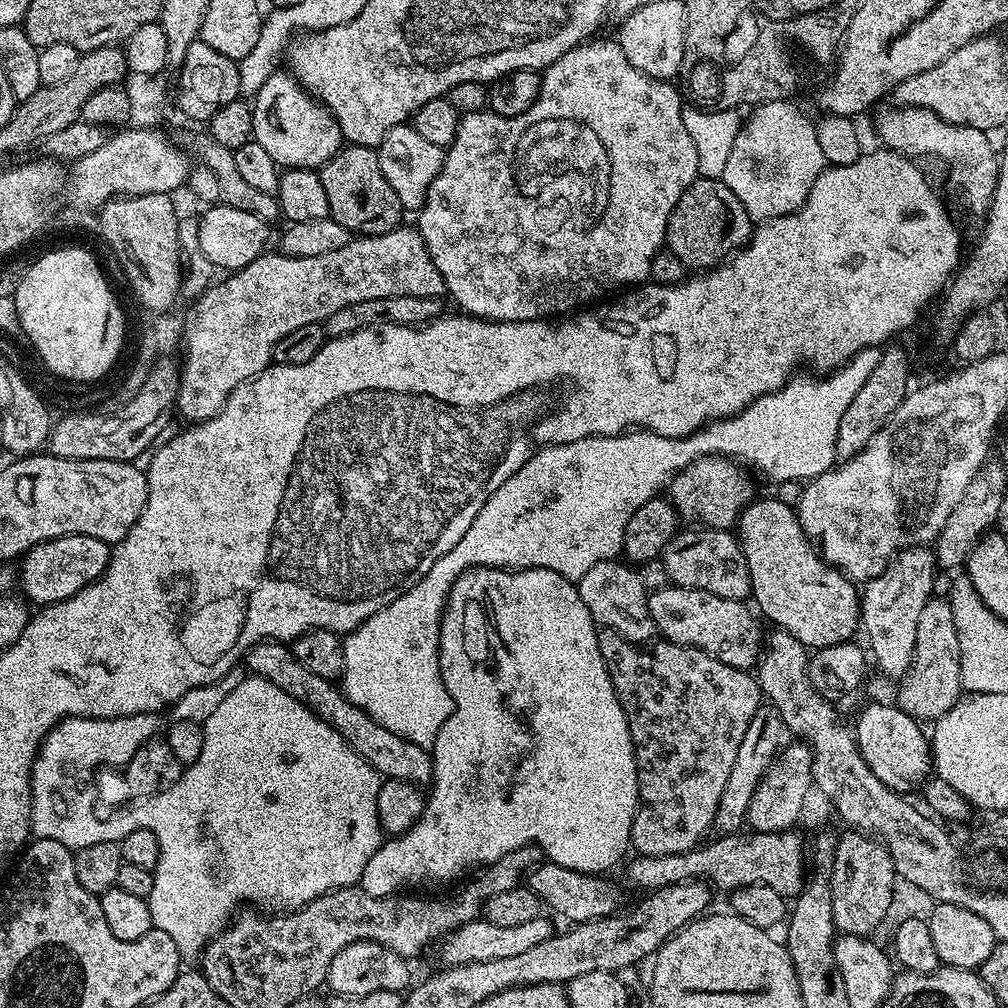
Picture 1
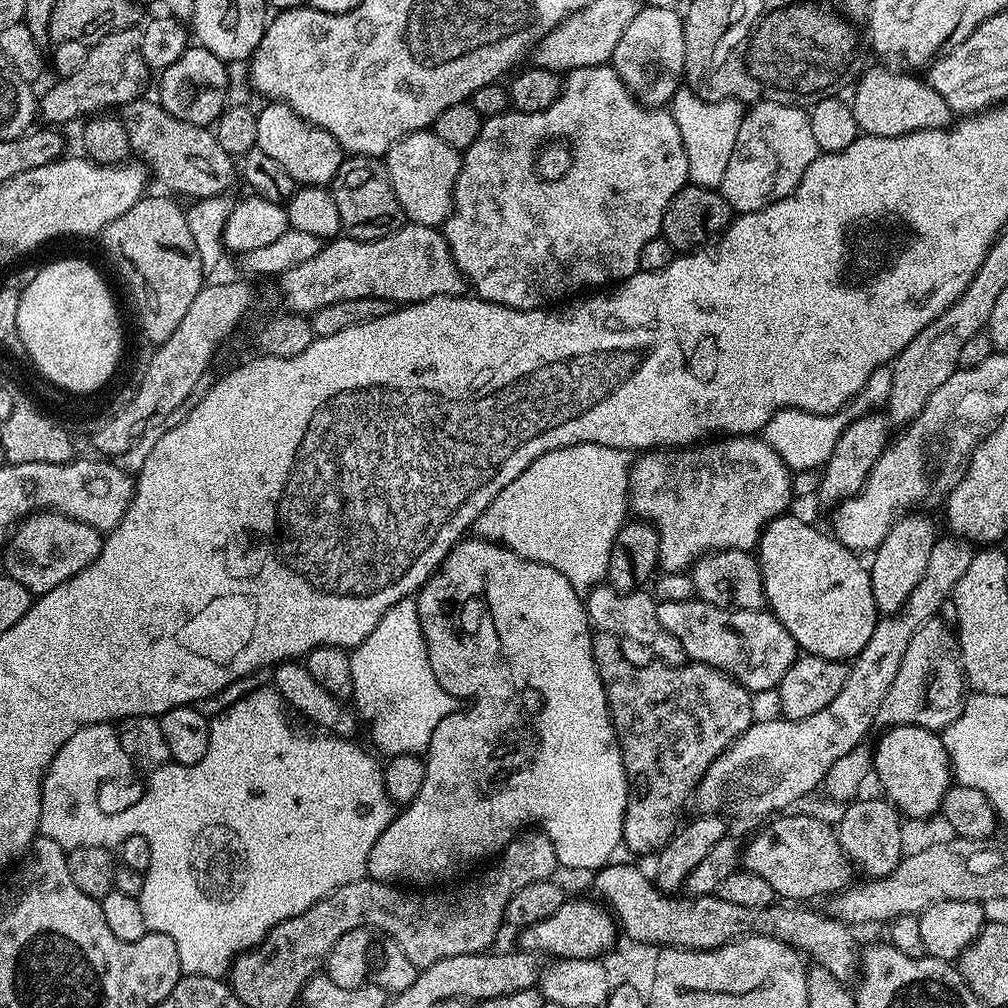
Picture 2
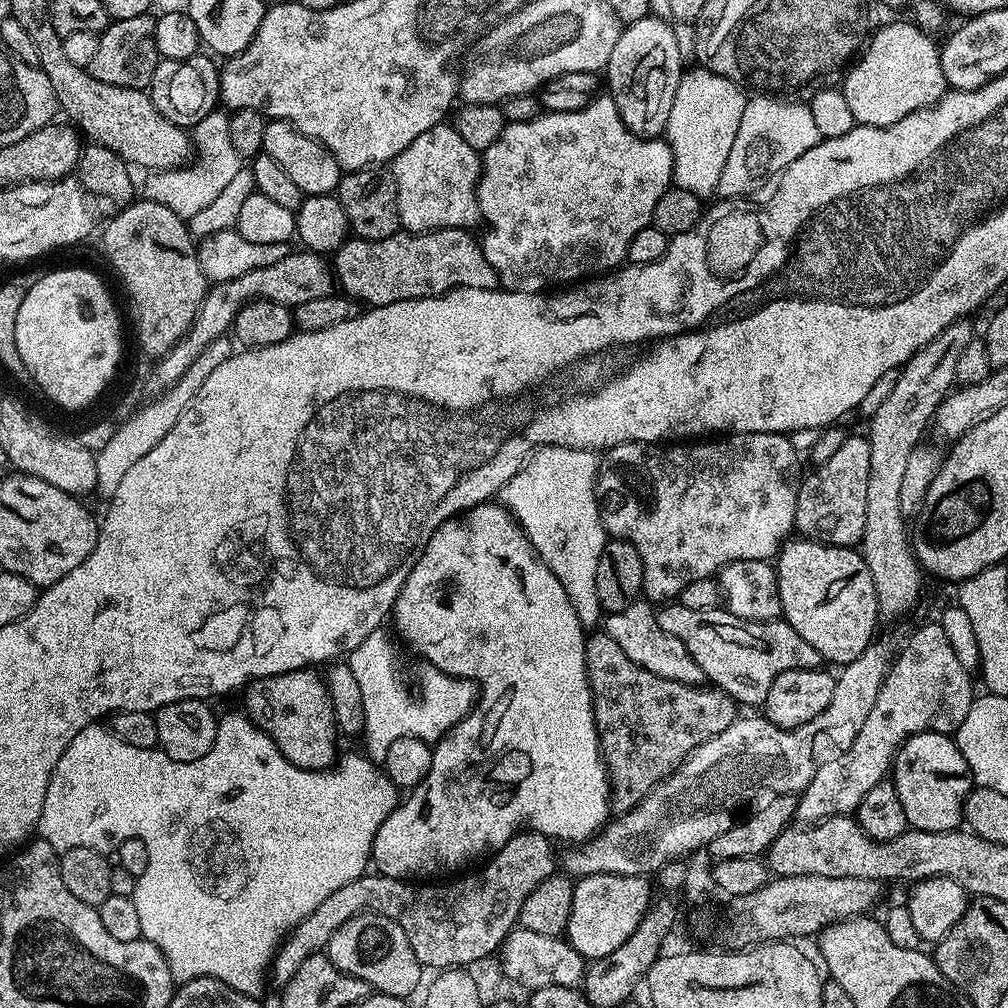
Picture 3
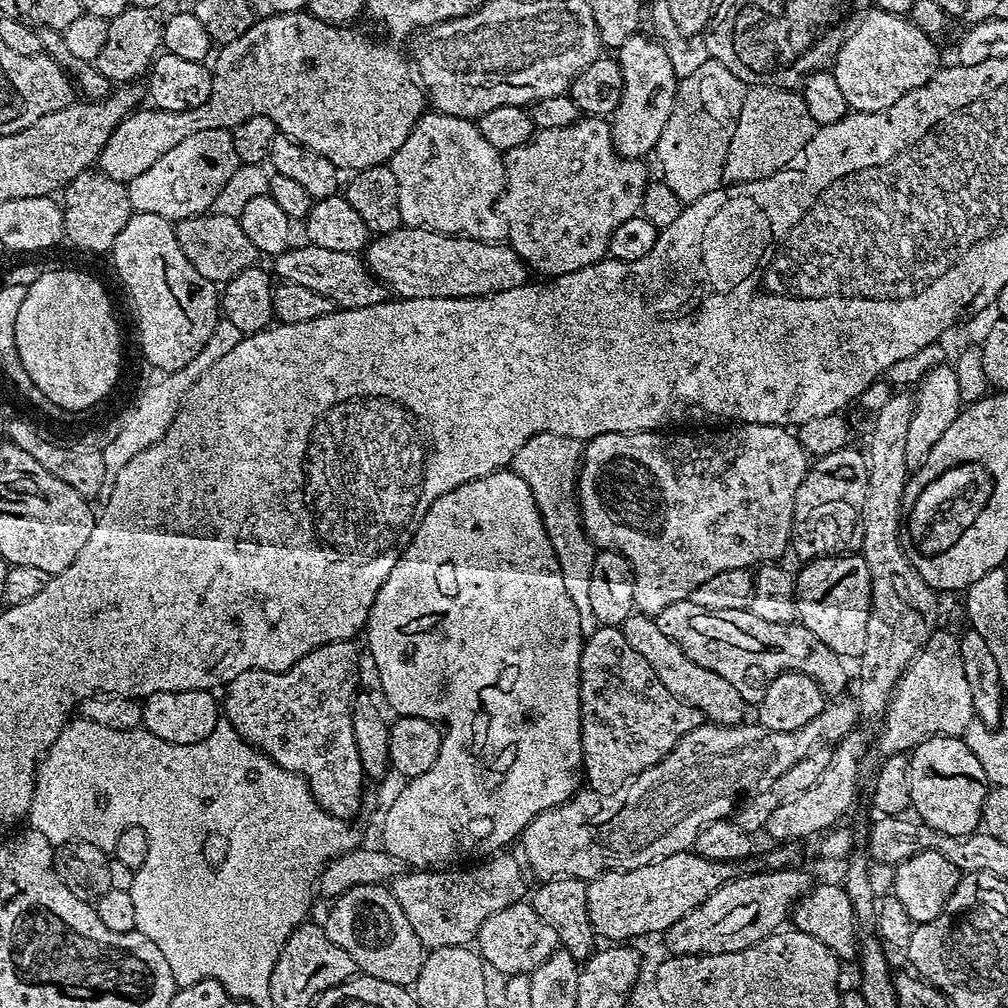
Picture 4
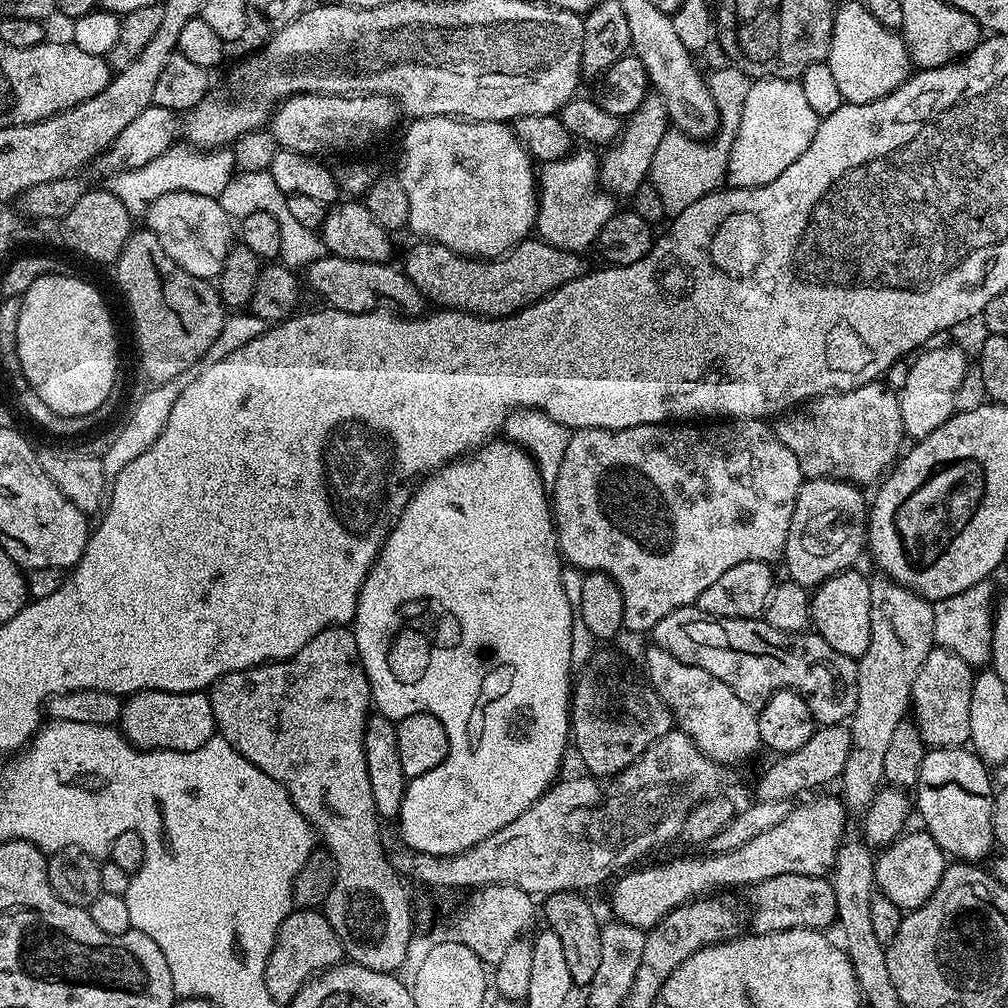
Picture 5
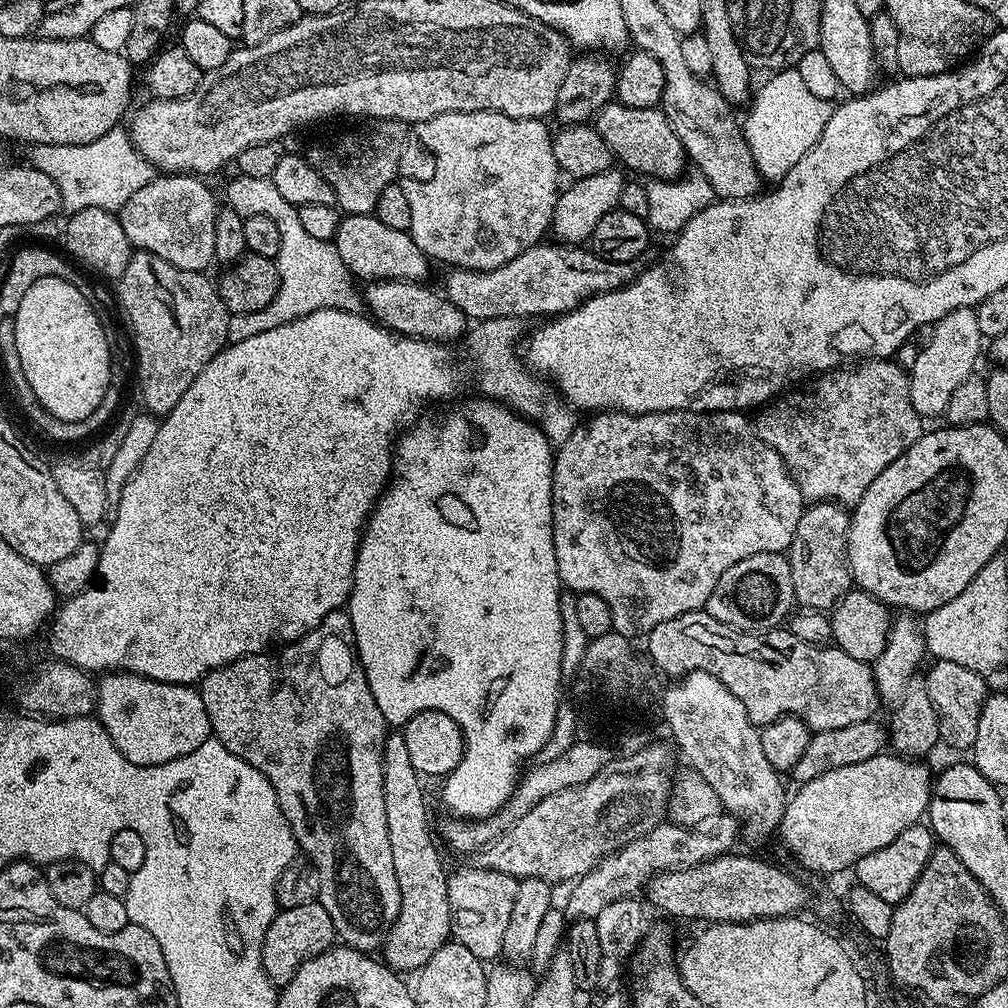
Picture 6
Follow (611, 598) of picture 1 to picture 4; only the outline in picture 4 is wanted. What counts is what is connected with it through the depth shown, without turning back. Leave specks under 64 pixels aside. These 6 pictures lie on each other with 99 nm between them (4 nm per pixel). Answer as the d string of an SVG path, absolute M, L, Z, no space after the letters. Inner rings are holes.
M633 614L626 618L622 627L626 642L630 642L630 647L641 658L646 658L650 670L658 674L658 682L662 682L662 686L666 686L666 690L670 690L674 698L698 709L705 721L717 726L733 726L745 719L746 705L742 694L738 694L738 690L734 690L734 686L730 686L726 678L718 678L714 670L706 670L706 666L698 666L698 662L690 662L690 658L682 654L678 642L666 638L666 634L658 630L653 617Z

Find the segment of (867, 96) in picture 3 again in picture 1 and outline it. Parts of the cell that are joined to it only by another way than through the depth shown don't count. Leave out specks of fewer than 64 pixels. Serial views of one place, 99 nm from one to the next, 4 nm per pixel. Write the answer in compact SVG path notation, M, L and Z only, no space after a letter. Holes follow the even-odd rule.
M891 106L884 108L876 116L876 132L880 135L879 143L885 148L890 148L894 152L901 152L903 156L921 158L920 156L933 156L936 160L941 160L944 164L949 164L952 169L948 172L948 188L969 208L972 212L987 213L989 204L992 203L992 195L996 189L996 179L1000 173L1000 162L997 149L992 149L992 144L988 141L989 133L983 128L974 126L962 126L961 124L951 124L938 114L934 114L925 108L914 108L911 106Z

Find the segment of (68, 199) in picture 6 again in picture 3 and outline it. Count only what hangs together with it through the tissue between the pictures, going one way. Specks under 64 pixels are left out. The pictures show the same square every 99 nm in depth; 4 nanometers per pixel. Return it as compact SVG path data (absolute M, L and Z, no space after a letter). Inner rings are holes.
M217 108L206 118L202 118L201 122L196 123L190 135L197 158L183 168L173 169L170 172L151 173L144 186L145 199L169 207L185 220L198 214L203 207L210 206L210 203L218 198L220 191L223 191L223 187L244 166L243 157L238 155L230 140L229 118L230 114L225 109Z

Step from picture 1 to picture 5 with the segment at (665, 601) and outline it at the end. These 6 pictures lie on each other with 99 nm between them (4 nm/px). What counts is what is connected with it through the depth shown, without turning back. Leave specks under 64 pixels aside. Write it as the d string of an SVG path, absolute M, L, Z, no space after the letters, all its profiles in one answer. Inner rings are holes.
M689 606L666 614L662 622L652 627L650 639L655 647L674 654L674 658L690 666L698 666L706 670L706 674L714 674L714 678L726 682L726 686L730 686L730 690L734 690L734 694L738 694L742 702L753 706L765 704L775 692L791 688L803 696L804 701L810 706L817 725L820 726L851 721L858 706L857 661L846 654L838 654L838 650L834 650L830 642L826 642L812 630L803 632L774 630L774 626L770 626L763 618L718 620L715 616L705 616L701 608Z

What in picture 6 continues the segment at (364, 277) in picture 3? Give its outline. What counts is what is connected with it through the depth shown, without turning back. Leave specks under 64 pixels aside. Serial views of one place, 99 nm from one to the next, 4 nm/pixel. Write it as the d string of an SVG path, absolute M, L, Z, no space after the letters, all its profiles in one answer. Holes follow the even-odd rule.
M559 242L548 243L533 244L531 248L518 254L518 258L485 272L468 272L464 268L452 268L449 271L449 276L444 280L442 291L448 300L454 302L454 306L458 306L458 310L462 310L472 322L489 320L490 318L510 318L511 316L551 318L561 316L564 312L573 312L582 301L588 300L591 296L597 296L610 290L618 290L623 284L632 283L638 275L638 268L636 268L635 263L610 262L584 246L573 246Z

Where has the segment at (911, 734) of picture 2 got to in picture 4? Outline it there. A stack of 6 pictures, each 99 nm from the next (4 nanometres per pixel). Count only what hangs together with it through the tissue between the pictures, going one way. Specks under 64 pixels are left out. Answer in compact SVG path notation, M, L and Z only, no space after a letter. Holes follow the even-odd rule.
M935 736L908 756L910 798L915 815L947 836L968 836L981 827L980 815L990 787L982 762L958 736Z

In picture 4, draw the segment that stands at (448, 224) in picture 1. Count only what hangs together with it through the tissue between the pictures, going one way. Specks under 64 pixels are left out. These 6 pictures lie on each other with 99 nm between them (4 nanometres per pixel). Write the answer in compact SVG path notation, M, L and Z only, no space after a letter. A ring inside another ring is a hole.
M581 118L576 123L570 126L562 126L558 130L539 129L532 139L527 140L522 146L510 150L504 156L504 190L498 208L502 213L508 247L518 254L518 258L524 261L533 273L541 272L541 277L544 278L570 274L574 270L582 270L582 266L597 264L608 256L610 234L614 234L614 230L618 230L618 226L622 226L622 222L626 222L626 218L635 216L640 211L642 194L646 190L650 179L650 173L644 169L644 166L646 166L644 160L624 160L616 153L612 145L612 129L607 119Z

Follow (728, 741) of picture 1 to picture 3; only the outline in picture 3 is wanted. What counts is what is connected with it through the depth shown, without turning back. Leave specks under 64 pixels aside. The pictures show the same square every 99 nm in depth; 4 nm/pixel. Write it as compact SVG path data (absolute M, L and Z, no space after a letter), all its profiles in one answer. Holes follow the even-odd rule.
M602 630L593 631L585 639L584 665L592 691L592 709L596 733L600 739L600 754L608 769L610 808L613 813L623 814L638 806L649 790L676 771L697 746L722 734L722 730L726 730L726 726L738 718L736 701L721 688L658 678L658 674L630 662L630 658L622 654L622 646L618 646L618 642L614 642L614 638Z

